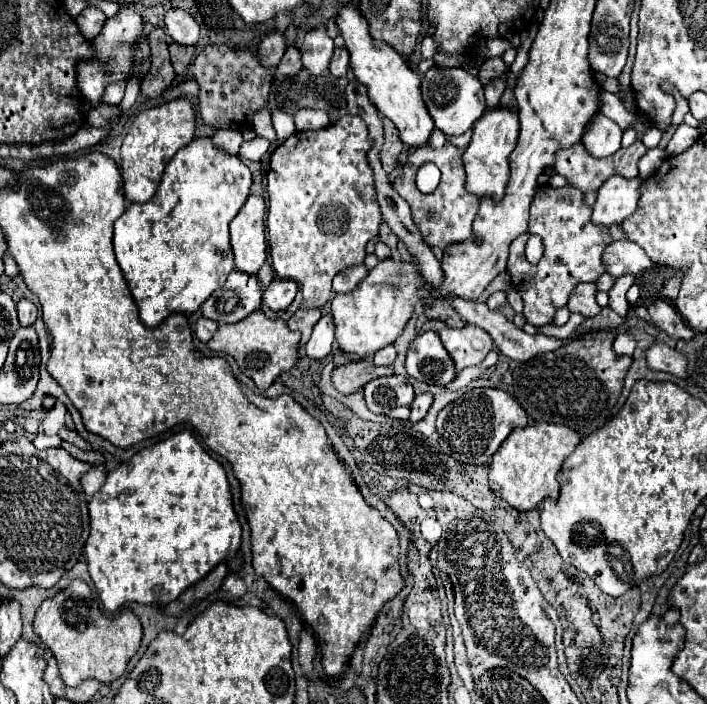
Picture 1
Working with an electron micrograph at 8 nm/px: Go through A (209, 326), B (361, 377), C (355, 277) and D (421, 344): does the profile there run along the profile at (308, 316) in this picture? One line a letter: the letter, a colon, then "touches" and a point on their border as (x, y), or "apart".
A: apart
B: apart
C: apart
D: apart

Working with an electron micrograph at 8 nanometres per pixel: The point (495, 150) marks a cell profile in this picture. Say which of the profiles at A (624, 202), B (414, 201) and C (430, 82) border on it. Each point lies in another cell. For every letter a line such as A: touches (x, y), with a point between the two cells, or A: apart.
A: apart
B: touches (465, 178)
C: touches (478, 118)

